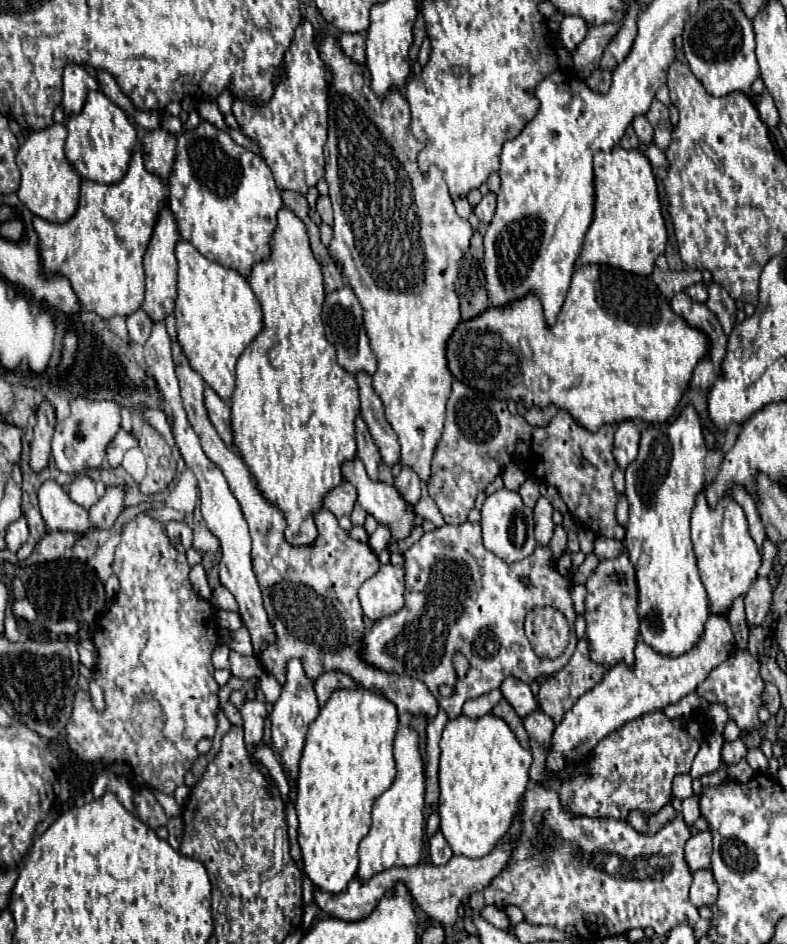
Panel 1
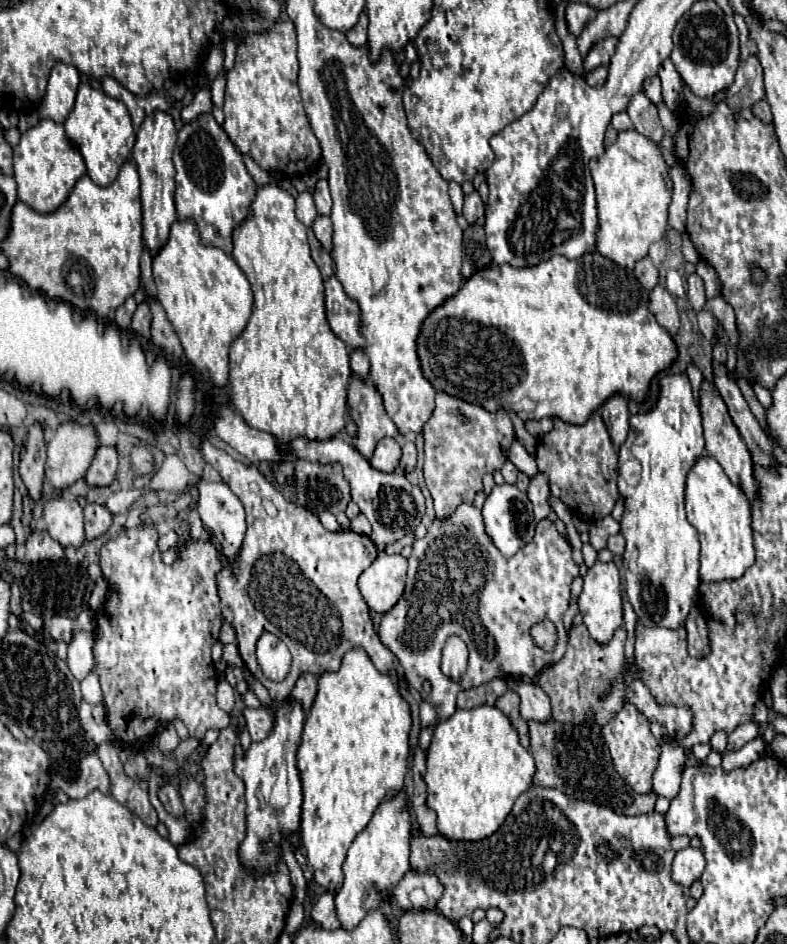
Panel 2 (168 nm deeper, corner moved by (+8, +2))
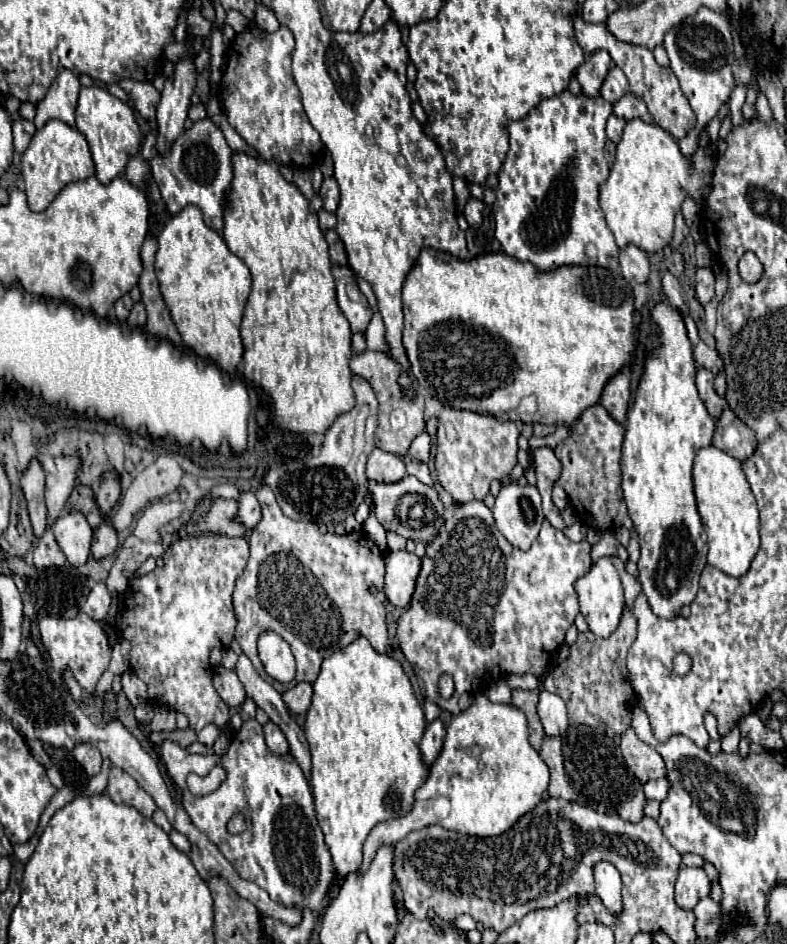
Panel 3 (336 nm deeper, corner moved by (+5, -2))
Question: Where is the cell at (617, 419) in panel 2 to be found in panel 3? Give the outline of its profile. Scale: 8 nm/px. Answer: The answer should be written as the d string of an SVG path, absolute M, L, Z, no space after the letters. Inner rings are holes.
M622 370L606 384L600 404L618 424L624 424L626 412L628 412L628 400L630 400L630 378L628 378L628 372Z

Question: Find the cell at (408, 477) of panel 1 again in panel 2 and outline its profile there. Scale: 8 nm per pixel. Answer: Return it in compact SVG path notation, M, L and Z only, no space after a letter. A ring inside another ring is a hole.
M405 442L403 444L403 456L401 456L401 466L409 472L413 472L417 464L417 448L415 448L415 442Z

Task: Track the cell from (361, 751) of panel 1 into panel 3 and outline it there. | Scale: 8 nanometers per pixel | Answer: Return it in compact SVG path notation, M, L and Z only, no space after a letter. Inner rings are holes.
M358 636L346 648L334 652L322 662L314 682L312 706L306 714L304 734L312 754L312 796L316 818L324 832L334 870L340 878L362 866L362 844L368 832L384 820L404 816L414 802L414 792L428 778L428 768L420 756L420 740L424 734L424 712L414 698L408 676L400 662L374 652L364 636Z

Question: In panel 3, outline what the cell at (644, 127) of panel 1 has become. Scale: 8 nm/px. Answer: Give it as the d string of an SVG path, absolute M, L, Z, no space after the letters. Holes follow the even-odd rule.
M612 114L612 116L608 118L608 126L606 126L606 134L608 134L608 138L610 138L612 142L618 142L620 136L622 136L624 126L626 126L626 120L624 120L624 118L618 118L618 116Z

